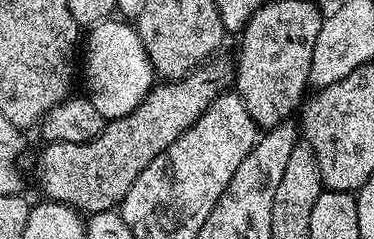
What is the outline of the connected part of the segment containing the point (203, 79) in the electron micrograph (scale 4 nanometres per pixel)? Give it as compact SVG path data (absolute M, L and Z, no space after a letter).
M220 58L209 59L207 63L202 63L193 69L189 75L181 75L171 81L160 81L164 83L157 82L146 98L126 117L107 120L96 139L85 143L45 142L40 156L36 159L36 179L47 194L45 196L53 202L75 207L77 211L86 215L117 208L125 199L130 186L134 181L138 181L138 173L142 173L142 169L146 169L146 165L150 165L154 157L158 157L167 147L174 145L174 141L178 141L178 137L186 133L186 129L190 129L190 125L194 125L194 121L202 117L202 113L206 113L208 106L233 86L233 60Z

